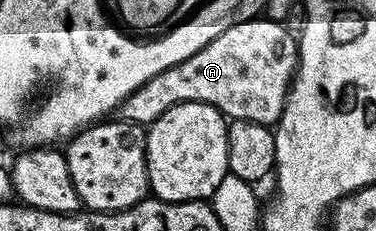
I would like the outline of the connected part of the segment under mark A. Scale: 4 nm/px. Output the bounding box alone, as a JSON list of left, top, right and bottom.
[119,16,298,128]

